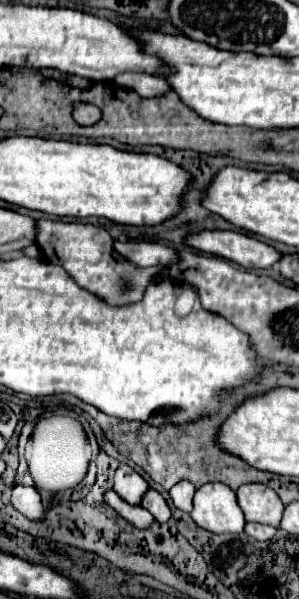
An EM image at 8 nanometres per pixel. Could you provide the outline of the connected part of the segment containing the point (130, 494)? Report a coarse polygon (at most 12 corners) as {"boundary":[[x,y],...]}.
{"boundary":[[131,466],[115,472],[115,492],[139,504],[149,484]]}

